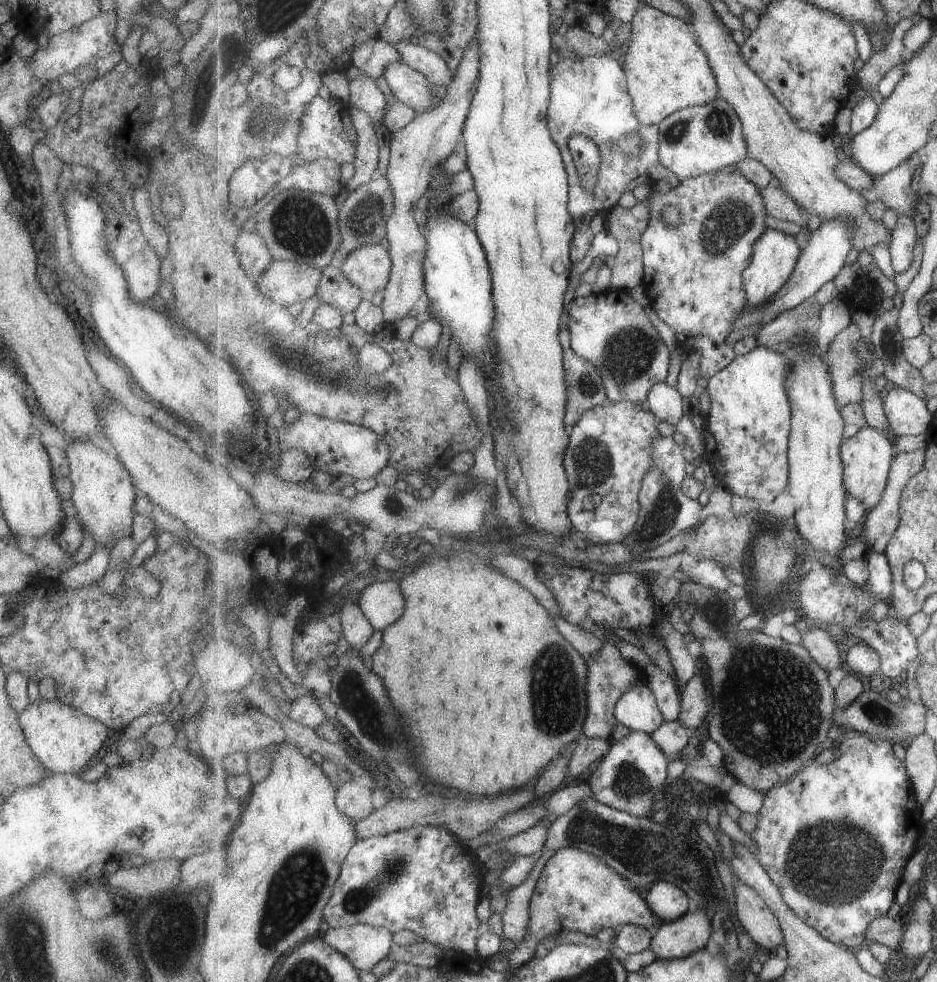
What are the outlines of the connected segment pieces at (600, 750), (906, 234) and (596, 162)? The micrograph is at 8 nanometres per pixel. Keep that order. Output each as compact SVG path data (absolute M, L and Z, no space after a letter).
M583 734L573 748L572 759L568 768L568 776L583 774L595 760L602 760L611 748L613 740L596 739Z
M899 215L889 246L891 265L895 272L909 270L913 264L913 252L917 246L917 224L912 216Z
M588 134L571 135L569 148L584 187L592 193L598 183L598 172L604 165L596 140Z

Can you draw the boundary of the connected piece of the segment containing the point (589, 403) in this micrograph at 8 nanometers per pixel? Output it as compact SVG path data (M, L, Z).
M569 320L561 329L560 339L564 346L564 367L568 386L566 426L574 427L589 409L608 402L608 390L597 365L574 352Z

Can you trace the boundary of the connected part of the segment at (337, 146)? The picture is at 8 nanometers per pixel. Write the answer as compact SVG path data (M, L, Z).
M317 96L305 114L301 117L300 133L298 136L299 152L303 153L303 160L333 159L342 166L356 161L359 137L357 126L352 119L353 107L338 97L326 99Z

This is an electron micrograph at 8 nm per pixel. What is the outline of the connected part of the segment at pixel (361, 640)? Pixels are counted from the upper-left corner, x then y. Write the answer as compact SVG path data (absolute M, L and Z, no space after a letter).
M345 603L340 608L344 638L351 648L359 650L375 632L375 627L365 616L359 604Z

